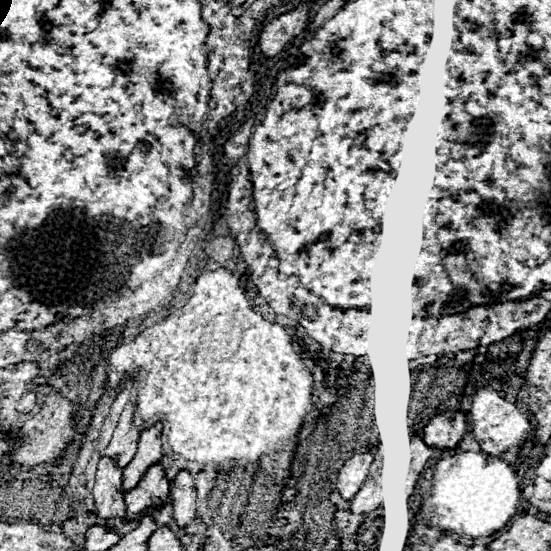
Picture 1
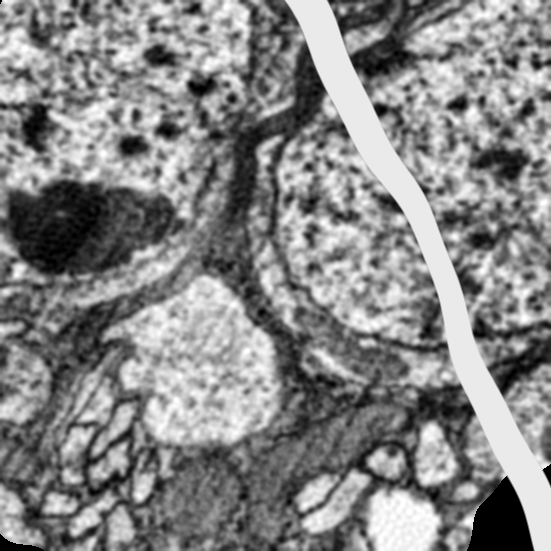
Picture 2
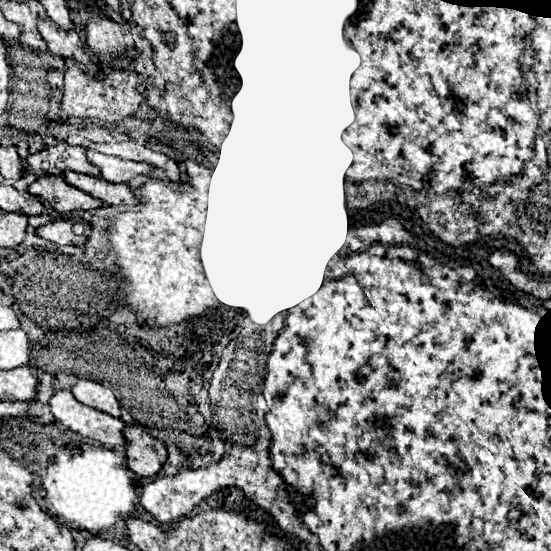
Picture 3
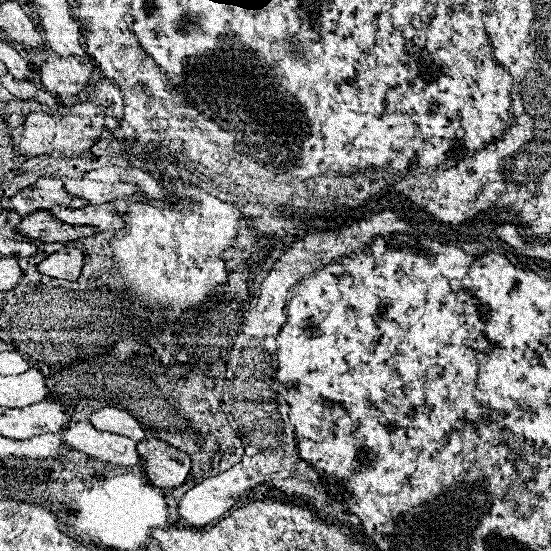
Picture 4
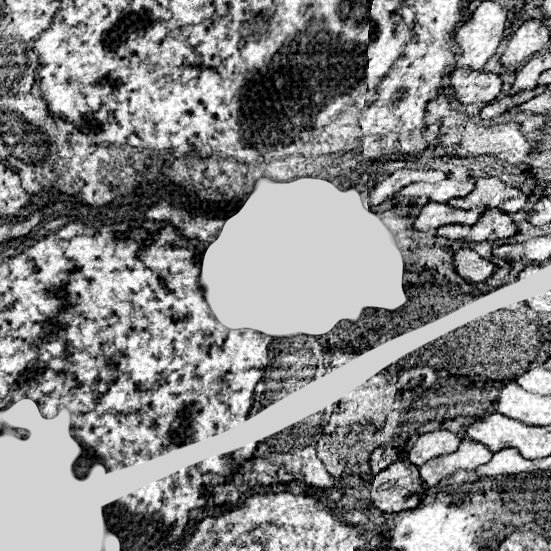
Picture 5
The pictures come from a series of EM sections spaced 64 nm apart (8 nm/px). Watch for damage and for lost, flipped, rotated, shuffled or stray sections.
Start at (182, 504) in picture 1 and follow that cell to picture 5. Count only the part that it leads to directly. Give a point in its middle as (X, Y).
(471, 267)

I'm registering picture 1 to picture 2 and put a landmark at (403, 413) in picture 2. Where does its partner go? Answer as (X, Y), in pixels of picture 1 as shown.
(449, 381)

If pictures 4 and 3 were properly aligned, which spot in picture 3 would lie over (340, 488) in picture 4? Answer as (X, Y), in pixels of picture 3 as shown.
(307, 504)

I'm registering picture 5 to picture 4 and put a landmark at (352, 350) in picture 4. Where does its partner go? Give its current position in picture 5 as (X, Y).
(195, 327)

